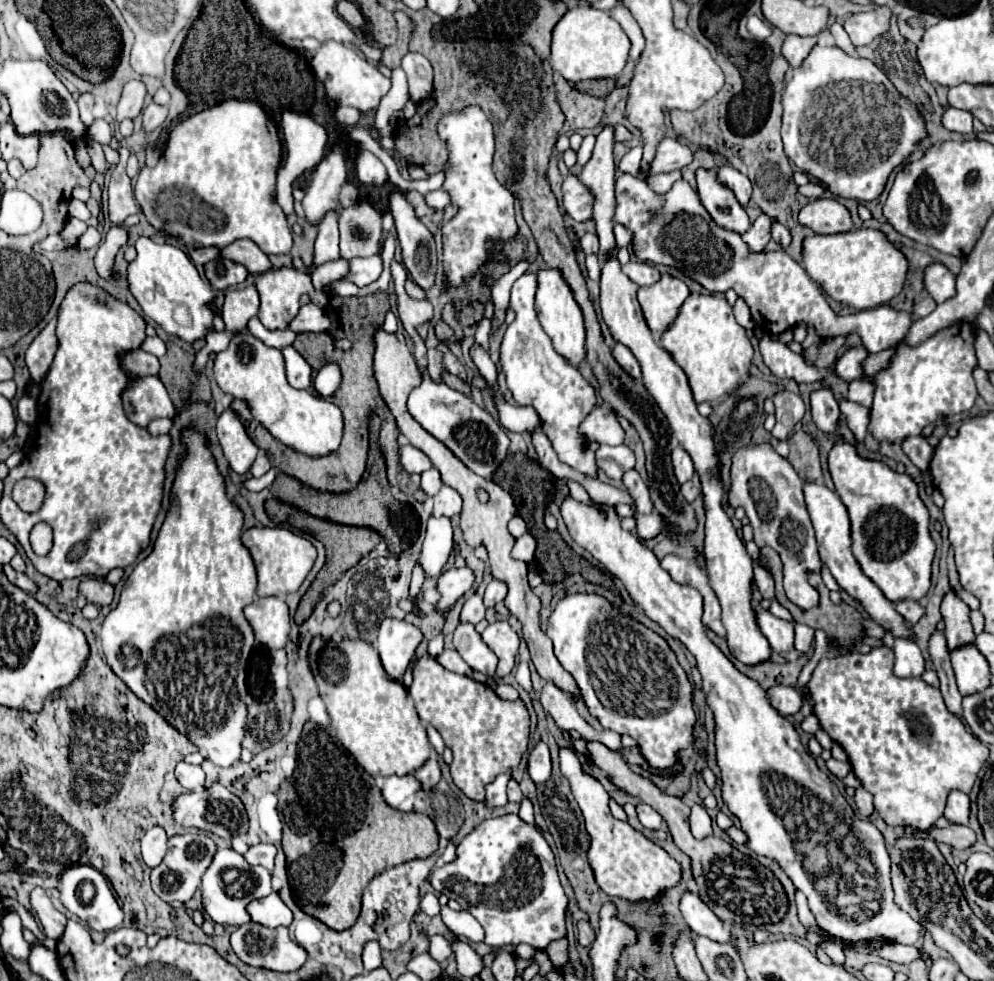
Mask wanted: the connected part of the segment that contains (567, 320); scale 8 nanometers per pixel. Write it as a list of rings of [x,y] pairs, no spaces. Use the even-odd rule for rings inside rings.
[[[544,269],[538,273],[538,291],[536,291],[536,313],[540,319],[542,329],[552,339],[554,349],[572,365],[580,367],[586,359],[586,333],[584,333],[584,319],[580,307],[574,301],[572,291],[568,289],[566,281],[562,279],[560,271]]]

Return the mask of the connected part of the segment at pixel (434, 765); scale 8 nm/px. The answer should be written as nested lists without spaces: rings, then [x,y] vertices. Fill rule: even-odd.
[[[428,759],[424,763],[424,767],[420,767],[416,773],[414,773],[416,781],[420,781],[420,787],[422,789],[432,789],[438,781],[440,781],[440,765],[436,759]]]

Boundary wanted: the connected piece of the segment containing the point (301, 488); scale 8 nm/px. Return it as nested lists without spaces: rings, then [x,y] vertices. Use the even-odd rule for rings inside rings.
[[[376,413],[370,415],[370,461],[366,467],[366,473],[362,477],[362,481],[358,483],[358,487],[350,493],[320,493],[314,491],[306,485],[302,485],[300,481],[296,481],[294,477],[286,475],[286,473],[278,473],[274,483],[272,483],[272,495],[284,503],[290,503],[314,517],[320,519],[328,519],[332,523],[340,523],[340,525],[352,525],[352,527],[368,527],[374,529],[376,533],[382,535],[382,539],[388,545],[390,553],[400,553],[408,547],[414,545],[414,541],[418,539],[418,531],[420,531],[420,519],[416,515],[416,511],[410,505],[402,505],[398,503],[390,493],[388,493],[388,483],[386,483],[386,465],[384,465],[384,457],[380,457],[380,447],[378,447],[378,431],[380,431],[380,417]]]

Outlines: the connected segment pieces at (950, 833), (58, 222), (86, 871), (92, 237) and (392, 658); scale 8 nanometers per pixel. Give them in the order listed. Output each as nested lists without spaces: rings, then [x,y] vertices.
[[[948,825],[944,829],[938,829],[938,827],[930,827],[926,829],[926,833],[934,839],[934,841],[940,841],[940,843],[948,843],[950,847],[954,849],[966,849],[966,847],[972,847],[974,841],[976,841],[976,835],[970,827],[966,825]]]
[[[58,131],[58,133],[42,133],[40,135],[40,159],[38,165],[30,171],[26,171],[18,179],[18,189],[24,189],[28,195],[32,195],[44,209],[44,223],[42,225],[56,225],[56,231],[62,229],[64,221],[68,219],[68,199],[76,185],[90,185],[92,179],[86,177],[84,169],[74,159],[74,147],[70,139]]]
[[[72,865],[60,877],[60,901],[62,905],[86,921],[94,931],[112,931],[122,925],[124,913],[110,889],[110,881],[90,865]]]
[[[88,227],[88,231],[86,231],[84,235],[80,235],[80,237],[76,239],[76,245],[70,245],[70,249],[74,249],[74,251],[92,249],[92,247],[96,247],[96,241],[100,243],[100,233],[98,233],[98,229]]]
[[[384,619],[380,623],[376,651],[380,655],[380,661],[386,669],[386,673],[394,681],[402,679],[420,641],[422,641],[420,631],[408,621]]]

